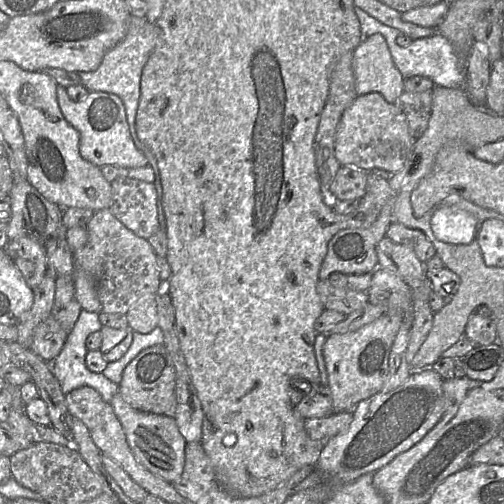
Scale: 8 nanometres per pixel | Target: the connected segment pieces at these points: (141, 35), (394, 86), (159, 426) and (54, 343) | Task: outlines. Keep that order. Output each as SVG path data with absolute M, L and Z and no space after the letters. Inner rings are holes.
M130 16L128 30L125 37L104 56L100 66L92 72L79 72L83 87L91 91L108 92L117 95L123 102L126 112L126 118L133 141L137 148L141 150L148 163L153 169L158 169L155 163L155 157L148 147L146 147L136 134L136 113L140 99L140 81L142 71L151 55L157 38L159 28L155 23L151 23L146 17Z
M381 34L363 38L353 52L352 67L358 95L377 92L394 103L404 91L404 78Z
M119 391L111 401L114 413L125 431L127 443L135 459L153 474L169 483L179 480L185 465L187 441L173 417L139 411L124 401Z
M50 315L36 327L31 343L31 350L44 361L50 363L62 351L68 335Z

